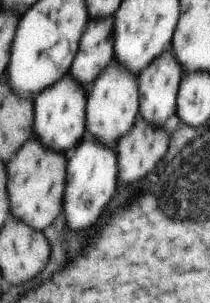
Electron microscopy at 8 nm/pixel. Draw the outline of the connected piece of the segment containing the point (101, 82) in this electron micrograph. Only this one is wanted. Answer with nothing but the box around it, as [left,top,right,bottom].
[87,60,137,147]

